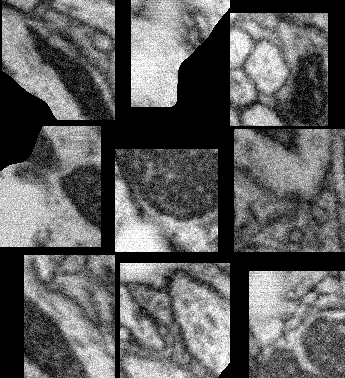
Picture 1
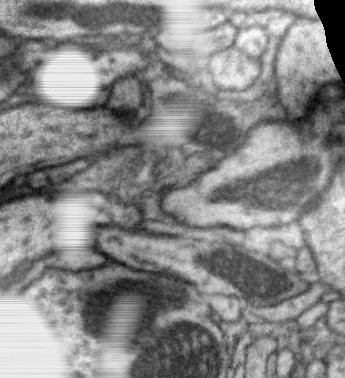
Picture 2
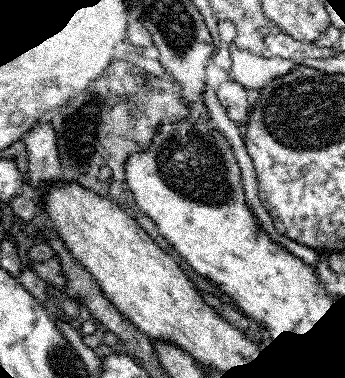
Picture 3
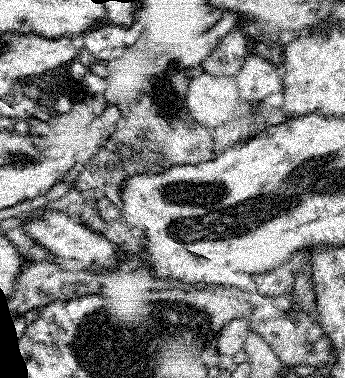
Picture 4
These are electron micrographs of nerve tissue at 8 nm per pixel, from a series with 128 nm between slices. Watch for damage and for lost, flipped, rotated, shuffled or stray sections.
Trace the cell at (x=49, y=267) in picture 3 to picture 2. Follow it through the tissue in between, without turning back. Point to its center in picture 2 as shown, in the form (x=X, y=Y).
(x=129, y=95)

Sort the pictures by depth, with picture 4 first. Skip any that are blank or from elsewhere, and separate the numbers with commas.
4, 1, 2, 3

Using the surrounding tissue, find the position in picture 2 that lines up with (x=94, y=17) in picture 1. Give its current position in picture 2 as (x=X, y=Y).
(x=119, y=59)

